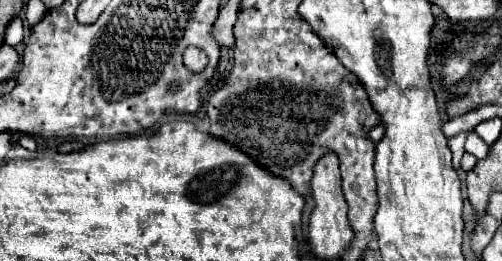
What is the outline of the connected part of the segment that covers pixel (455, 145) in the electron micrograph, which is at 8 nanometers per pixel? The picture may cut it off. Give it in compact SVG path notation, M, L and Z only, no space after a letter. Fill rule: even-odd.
M459 133L459 135L455 135L451 139L448 139L448 146L452 152L452 164L453 168L457 170L460 166L460 161L465 152L464 144L467 138L467 133Z

